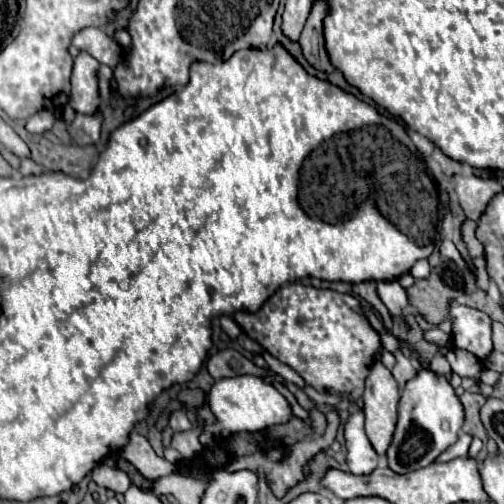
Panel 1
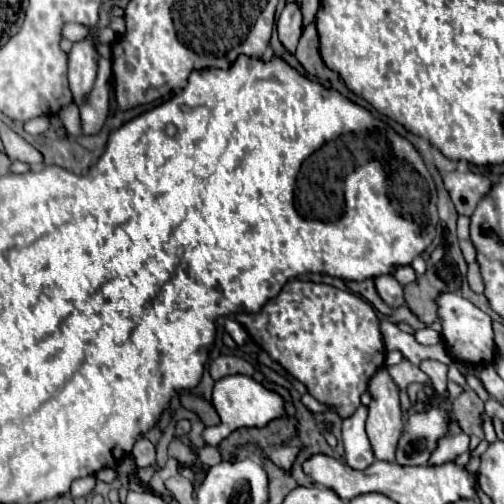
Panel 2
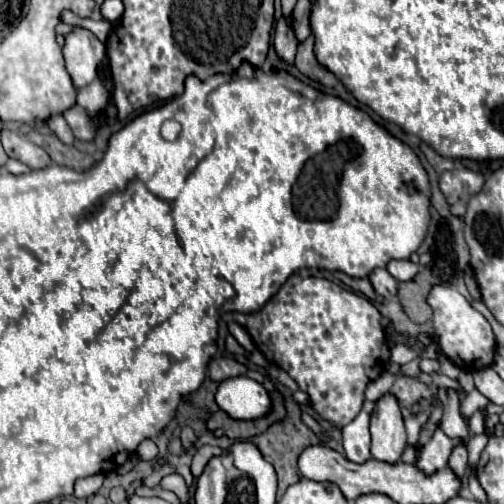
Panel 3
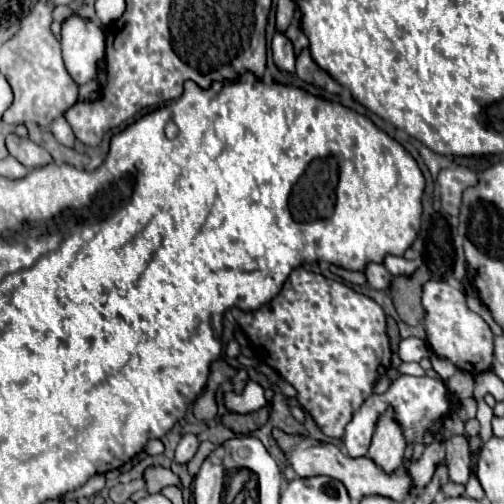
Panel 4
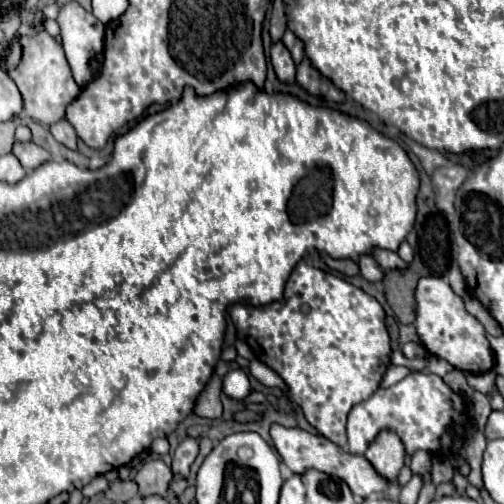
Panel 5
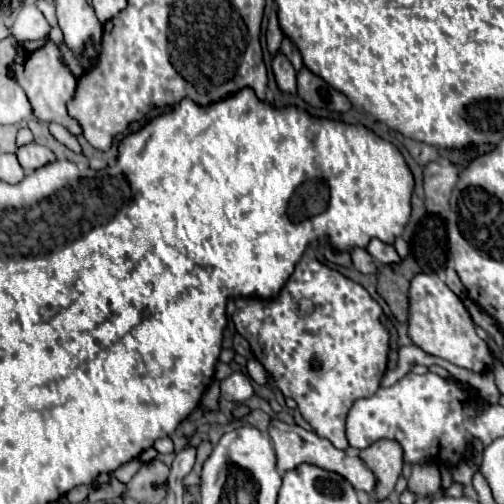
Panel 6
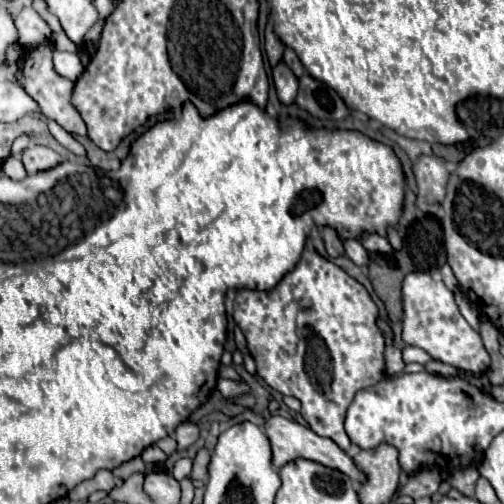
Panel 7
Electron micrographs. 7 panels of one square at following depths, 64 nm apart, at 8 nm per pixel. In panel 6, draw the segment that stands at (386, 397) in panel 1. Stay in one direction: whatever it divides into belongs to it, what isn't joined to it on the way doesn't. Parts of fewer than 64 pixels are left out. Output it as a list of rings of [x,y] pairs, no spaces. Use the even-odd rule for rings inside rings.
[[[378,440],[368,450],[360,450],[360,460],[374,472],[376,486],[370,492],[372,500],[384,500],[396,486],[402,472],[402,448],[394,440]]]

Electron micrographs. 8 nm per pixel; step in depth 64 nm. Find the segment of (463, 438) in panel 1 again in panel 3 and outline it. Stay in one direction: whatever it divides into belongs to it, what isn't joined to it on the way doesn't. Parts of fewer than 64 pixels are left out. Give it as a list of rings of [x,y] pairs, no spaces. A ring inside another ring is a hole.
[[[440,428],[434,432],[432,440],[424,446],[420,460],[416,460],[416,468],[424,472],[424,476],[432,476],[432,472],[438,472],[440,468],[446,468],[448,456],[452,448],[460,442],[460,438],[448,438]]]

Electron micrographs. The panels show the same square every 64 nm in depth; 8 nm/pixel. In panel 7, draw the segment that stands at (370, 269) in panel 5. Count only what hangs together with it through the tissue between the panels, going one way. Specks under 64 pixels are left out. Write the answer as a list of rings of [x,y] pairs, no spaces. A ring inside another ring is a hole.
[[[346,238],[346,240],[342,240],[342,242],[344,242],[344,252],[346,252],[346,256],[348,256],[354,264],[358,264],[358,266],[368,266],[368,252],[364,250],[364,246],[362,246],[358,240]]]

